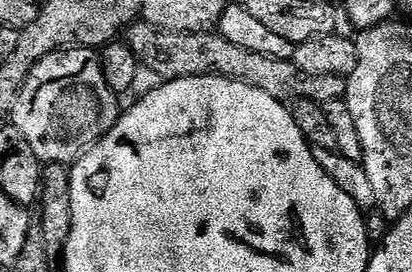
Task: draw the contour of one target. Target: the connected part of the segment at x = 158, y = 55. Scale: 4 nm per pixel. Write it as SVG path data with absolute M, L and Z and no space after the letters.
M139 21L131 23L126 28L124 41L139 59L141 66L160 73L163 81L219 75L225 79L240 81L244 85L252 85L252 89L260 89L263 93L268 93L268 97L276 97L283 101L307 99L324 104L346 98L347 80L343 76L306 75L304 69L300 69L289 59L263 57L260 53L251 53L248 49L240 49L240 45L232 45L232 41L217 33L172 33L156 29L145 21Z

